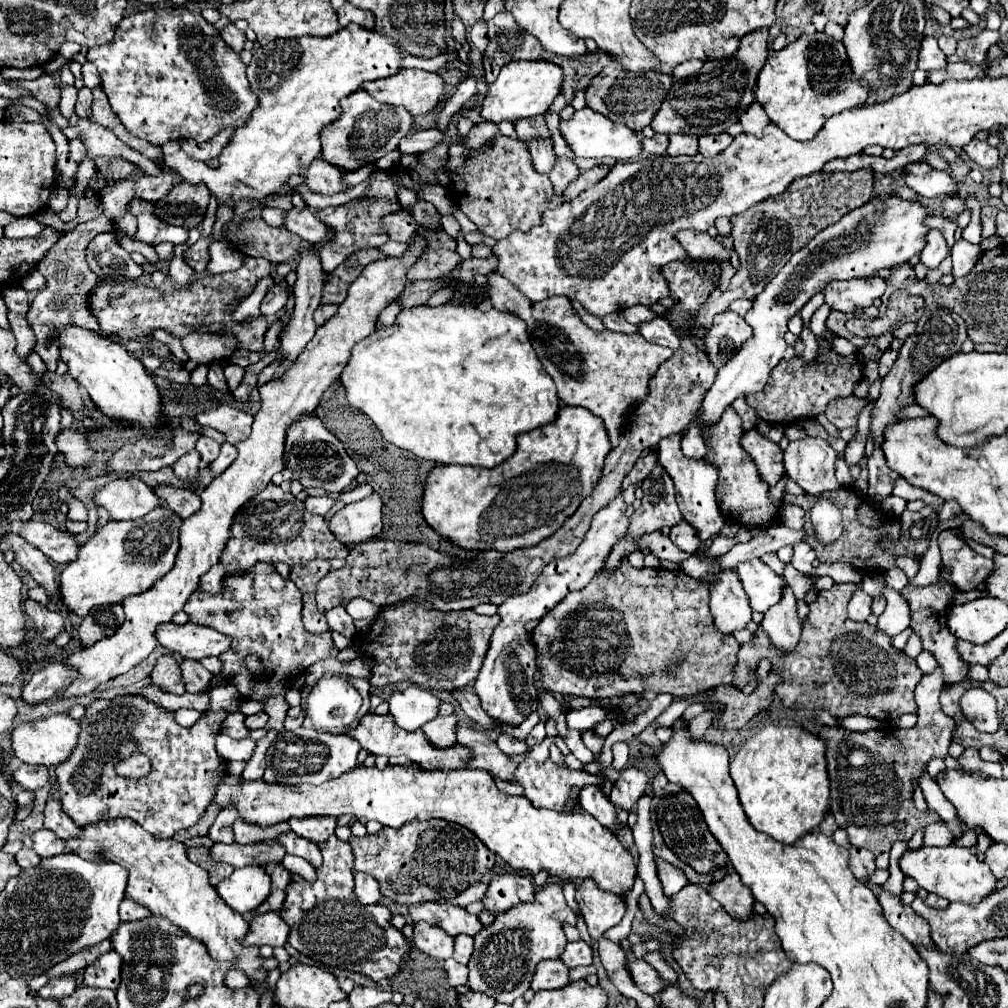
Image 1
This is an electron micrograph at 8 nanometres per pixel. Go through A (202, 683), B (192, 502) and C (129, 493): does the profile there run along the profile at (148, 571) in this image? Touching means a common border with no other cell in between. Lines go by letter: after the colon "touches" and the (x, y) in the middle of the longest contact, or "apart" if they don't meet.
A: apart
B: touches (173, 511)
C: touches (139, 517)

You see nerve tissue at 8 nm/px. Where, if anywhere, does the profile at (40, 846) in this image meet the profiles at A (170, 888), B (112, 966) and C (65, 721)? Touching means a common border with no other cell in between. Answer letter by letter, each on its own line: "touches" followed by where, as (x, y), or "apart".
A: touches (65, 845)
B: apart
C: apart

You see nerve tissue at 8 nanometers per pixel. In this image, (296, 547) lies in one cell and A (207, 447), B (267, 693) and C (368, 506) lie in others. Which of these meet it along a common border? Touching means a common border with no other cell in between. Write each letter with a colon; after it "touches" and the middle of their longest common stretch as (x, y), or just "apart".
A: apart
B: touches (234, 575)
C: touches (335, 536)

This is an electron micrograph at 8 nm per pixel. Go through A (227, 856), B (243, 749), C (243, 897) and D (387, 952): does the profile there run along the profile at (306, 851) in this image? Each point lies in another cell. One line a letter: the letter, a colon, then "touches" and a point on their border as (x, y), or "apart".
A: touches (282, 845)
B: apart
C: apart
D: touches (321, 856)

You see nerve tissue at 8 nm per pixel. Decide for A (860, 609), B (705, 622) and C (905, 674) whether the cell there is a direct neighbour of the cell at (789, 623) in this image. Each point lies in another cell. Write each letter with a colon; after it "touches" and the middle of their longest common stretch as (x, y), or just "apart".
A: apart
B: apart
C: touches (772, 642)

